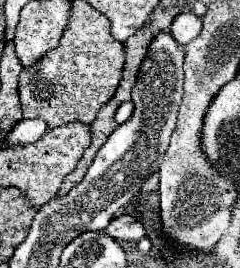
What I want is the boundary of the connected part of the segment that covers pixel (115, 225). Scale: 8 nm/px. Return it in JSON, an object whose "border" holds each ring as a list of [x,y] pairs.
{"border":[[[120,215],[110,221],[110,225],[104,229],[104,233],[118,241],[140,241],[146,235],[146,229],[136,217]]]}

